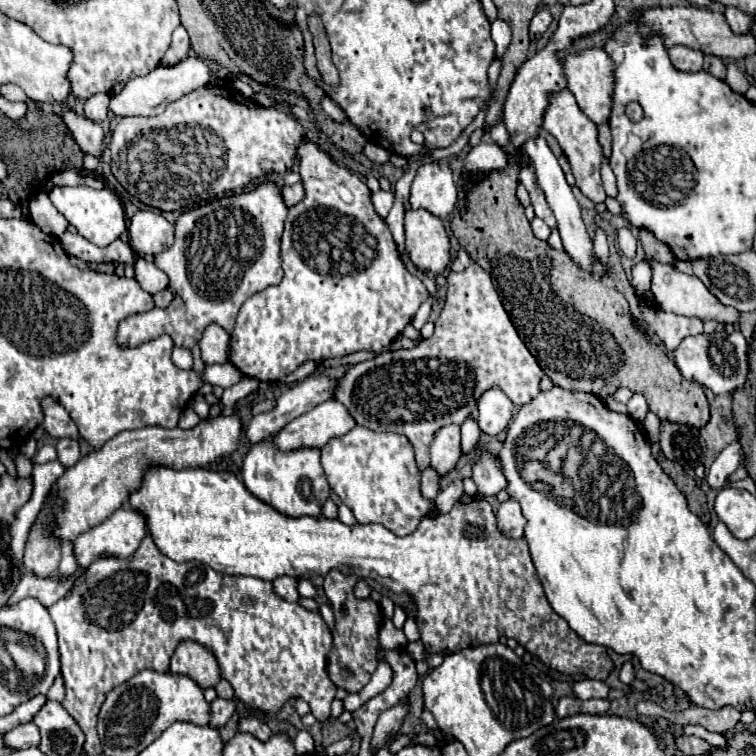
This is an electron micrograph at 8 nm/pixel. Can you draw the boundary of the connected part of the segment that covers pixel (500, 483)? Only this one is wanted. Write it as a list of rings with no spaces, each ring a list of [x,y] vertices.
[[[494,454],[480,456],[480,460],[474,464],[472,480],[478,486],[480,496],[496,496],[500,490],[506,488],[506,478]]]

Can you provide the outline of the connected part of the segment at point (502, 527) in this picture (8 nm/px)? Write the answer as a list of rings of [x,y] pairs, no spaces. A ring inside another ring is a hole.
[[[506,500],[500,504],[498,512],[496,512],[496,524],[498,524],[498,530],[508,536],[508,538],[522,538],[524,534],[524,526],[526,526],[526,520],[522,516],[522,510],[520,510],[520,504],[516,504],[514,500]]]

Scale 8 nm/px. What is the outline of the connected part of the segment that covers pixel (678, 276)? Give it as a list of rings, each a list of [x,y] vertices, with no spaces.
[[[648,262],[648,264],[652,268],[650,292],[654,294],[654,298],[662,310],[680,314],[680,316],[688,316],[688,318],[696,316],[702,322],[706,322],[706,320],[714,320],[720,324],[738,324],[740,322],[740,312],[736,308],[728,308],[726,304],[720,304],[720,300],[716,300],[716,296],[712,296],[712,292],[696,276],[682,274],[672,264],[658,264],[658,262]]]

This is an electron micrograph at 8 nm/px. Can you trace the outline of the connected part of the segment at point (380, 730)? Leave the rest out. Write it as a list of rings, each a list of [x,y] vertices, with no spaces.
[[[404,702],[404,704],[398,704],[398,706],[394,706],[394,708],[390,708],[390,710],[386,710],[386,712],[380,714],[378,724],[374,728],[374,734],[372,734],[372,740],[370,740],[372,754],[376,750],[380,750],[382,746],[386,746],[388,740],[400,730],[400,724],[402,724],[406,712],[408,712],[408,706]]]

